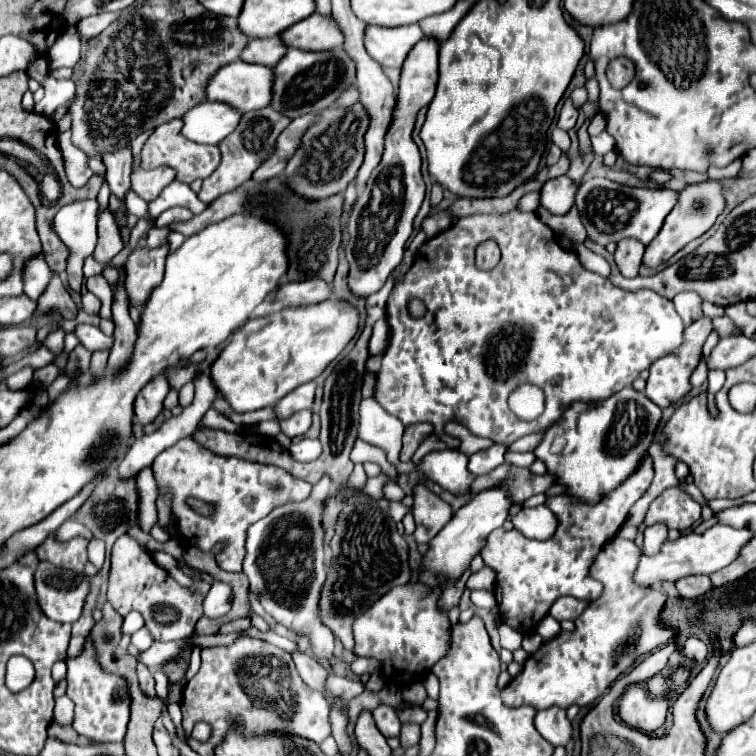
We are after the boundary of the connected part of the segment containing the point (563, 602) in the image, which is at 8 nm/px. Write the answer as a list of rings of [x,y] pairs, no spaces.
[[[560,597],[560,599],[556,599],[556,603],[552,605],[548,615],[552,615],[556,621],[564,621],[564,619],[576,621],[588,605],[590,605],[590,601],[582,601],[576,597]]]

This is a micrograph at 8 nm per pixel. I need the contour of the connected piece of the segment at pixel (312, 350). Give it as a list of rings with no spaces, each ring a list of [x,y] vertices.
[[[334,299],[250,319],[224,343],[218,359],[210,365],[210,377],[220,397],[236,413],[272,407],[298,385],[316,379],[340,355],[356,329],[358,311]]]

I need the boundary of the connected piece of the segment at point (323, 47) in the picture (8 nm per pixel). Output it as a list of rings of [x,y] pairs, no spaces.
[[[310,15],[304,21],[284,29],[280,33],[282,43],[288,47],[304,49],[304,51],[328,51],[340,47],[344,39],[340,39],[340,29],[334,19],[324,19],[322,15]]]

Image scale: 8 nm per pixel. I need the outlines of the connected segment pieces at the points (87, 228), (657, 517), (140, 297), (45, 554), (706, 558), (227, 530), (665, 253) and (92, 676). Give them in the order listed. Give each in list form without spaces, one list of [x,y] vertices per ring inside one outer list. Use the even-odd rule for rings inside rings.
[[[86,199],[62,207],[54,219],[58,237],[70,249],[66,273],[68,273],[68,283],[76,293],[80,293],[80,287],[84,283],[82,261],[86,255],[92,255],[96,247],[96,237],[98,237],[96,211],[98,211],[96,199]]]
[[[672,487],[650,503],[650,509],[646,513],[646,525],[664,521],[668,529],[674,529],[672,521],[676,521],[678,531],[690,529],[696,521],[700,521],[700,511],[702,511],[700,503],[696,503],[686,491]]]
[[[170,245],[138,247],[126,261],[126,287],[130,303],[144,303],[148,291],[162,279],[162,261],[166,259]]]
[[[48,535],[44,543],[40,543],[40,549],[36,549],[36,555],[42,561],[50,561],[60,569],[80,573],[88,561],[86,545],[88,541],[82,537],[74,537],[70,541],[58,541],[54,535]]]
[[[712,525],[704,533],[682,534],[676,541],[664,541],[656,555],[642,555],[638,567],[634,571],[634,581],[640,587],[654,587],[656,583],[674,583],[688,575],[710,575],[720,567],[726,567],[736,559],[740,547],[752,537],[754,533],[744,529],[734,529],[730,525]]]
[[[192,437],[180,439],[178,443],[174,443],[172,447],[164,449],[152,463],[152,471],[154,471],[154,479],[158,485],[158,495],[166,495],[170,493],[170,507],[172,507],[172,515],[176,521],[176,529],[178,529],[178,541],[182,543],[184,549],[188,547],[196,547],[200,551],[210,551],[218,541],[228,541],[228,547],[216,555],[216,563],[224,569],[224,571],[242,571],[242,561],[244,561],[244,543],[246,543],[246,531],[252,523],[256,523],[258,519],[266,517],[272,509],[284,505],[284,503],[294,503],[294,501],[304,501],[310,497],[312,485],[308,481],[296,479],[292,477],[288,471],[274,467],[274,465],[264,465],[264,463],[252,463],[252,461],[244,461],[238,457],[222,457],[222,455],[214,455],[210,451],[206,451],[200,443],[196,443]],[[194,497],[200,499],[204,503],[210,503],[214,507],[212,515],[200,515],[196,513],[186,501]]]
[[[708,179],[704,183],[688,185],[684,191],[680,191],[678,205],[672,209],[672,213],[664,221],[664,227],[660,229],[656,239],[652,239],[652,243],[646,245],[646,253],[644,253],[642,263],[646,267],[658,267],[658,265],[666,263],[684,245],[688,245],[696,237],[700,237],[702,233],[706,233],[714,225],[714,221],[718,219],[722,209],[724,209],[724,197],[722,197],[722,187],[718,181]]]
[[[86,639],[86,649],[78,659],[68,661],[68,691],[66,695],[74,701],[74,723],[72,727],[100,743],[108,741],[122,741],[128,725],[128,689],[124,679],[104,673],[100,665],[94,661],[94,649],[90,645],[90,639]]]

